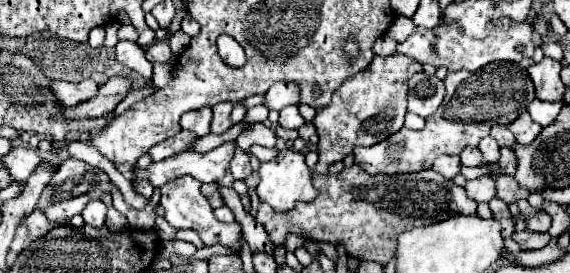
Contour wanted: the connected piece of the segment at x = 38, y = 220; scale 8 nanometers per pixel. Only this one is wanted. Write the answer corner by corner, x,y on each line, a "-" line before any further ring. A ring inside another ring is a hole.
35,209
27,219
25,219
25,229
27,229
27,241
37,241
49,231
53,231
59,225
67,225
65,221
49,221
47,215
41,209

